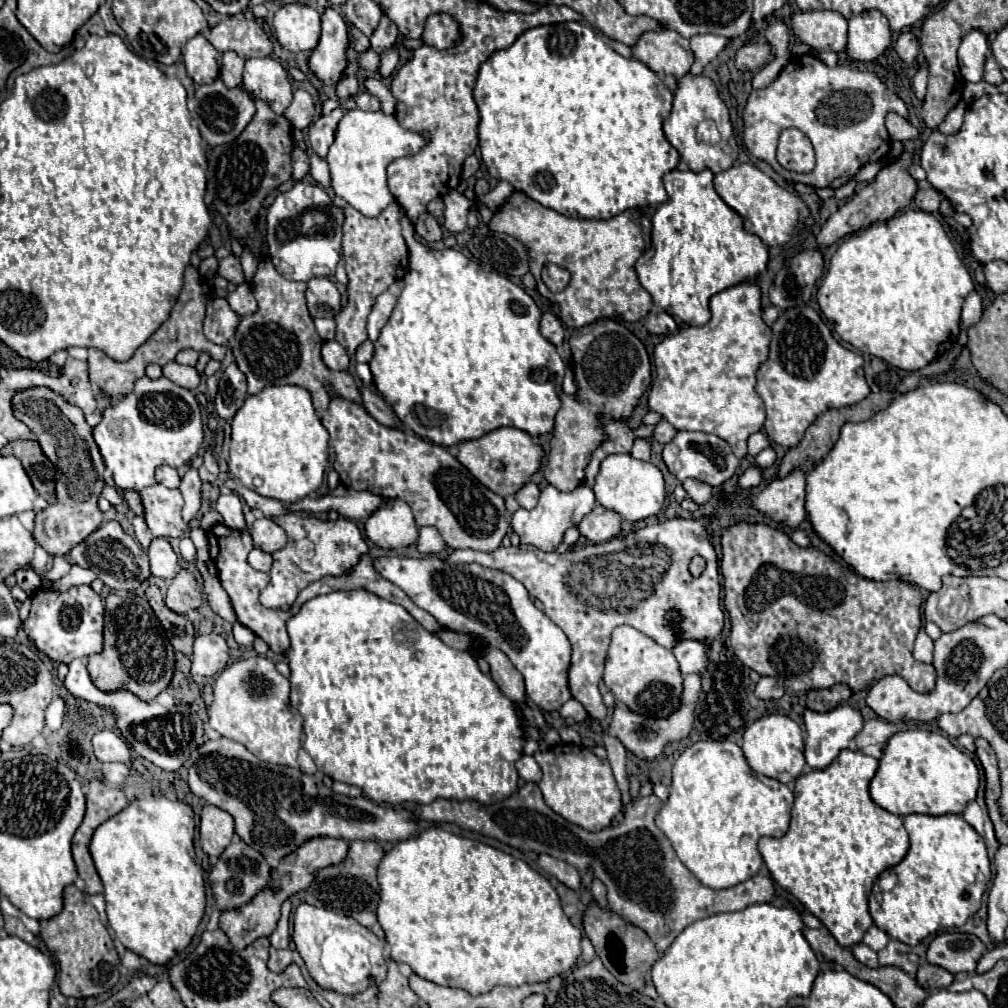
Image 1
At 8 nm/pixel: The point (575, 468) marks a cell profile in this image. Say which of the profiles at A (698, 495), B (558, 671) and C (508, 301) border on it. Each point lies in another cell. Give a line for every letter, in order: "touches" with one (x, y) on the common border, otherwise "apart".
A: apart
B: apart
C: touches (557, 411)

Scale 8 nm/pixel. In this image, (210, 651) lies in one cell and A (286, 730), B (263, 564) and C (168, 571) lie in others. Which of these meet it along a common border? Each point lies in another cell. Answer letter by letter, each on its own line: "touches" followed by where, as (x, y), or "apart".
A: touches (222, 670)
B: apart
C: apart

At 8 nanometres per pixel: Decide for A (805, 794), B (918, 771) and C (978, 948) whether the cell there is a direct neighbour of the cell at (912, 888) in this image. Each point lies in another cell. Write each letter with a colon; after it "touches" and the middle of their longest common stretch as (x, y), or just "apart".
A: touches (908, 846)
B: touches (933, 815)
C: touches (943, 932)

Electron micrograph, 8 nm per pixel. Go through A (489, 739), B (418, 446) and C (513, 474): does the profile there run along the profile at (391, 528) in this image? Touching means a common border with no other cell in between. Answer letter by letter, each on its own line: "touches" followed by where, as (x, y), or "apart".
A: apart
B: touches (408, 505)
C: apart

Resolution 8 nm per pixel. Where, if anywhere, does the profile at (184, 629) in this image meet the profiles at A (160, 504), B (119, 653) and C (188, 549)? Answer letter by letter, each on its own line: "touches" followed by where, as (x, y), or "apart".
A: apart
B: touches (159, 621)
C: apart

